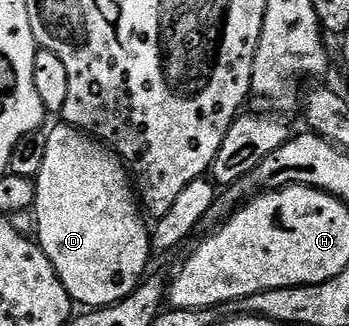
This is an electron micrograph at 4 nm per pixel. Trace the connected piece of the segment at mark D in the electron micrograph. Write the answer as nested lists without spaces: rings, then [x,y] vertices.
[[[63,122],[57,124],[56,129],[48,132],[46,158],[42,161],[42,170],[34,177],[34,211],[38,218],[36,236],[46,258],[50,258],[62,286],[66,286],[70,299],[77,305],[85,304],[83,307],[88,310],[108,308],[117,300],[135,292],[145,279],[149,271],[148,259],[154,256],[150,228],[144,225],[146,216],[138,203],[124,161],[87,132],[81,132],[79,128],[72,128]]]

